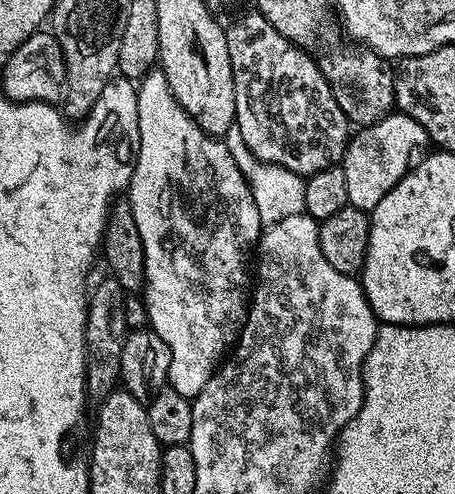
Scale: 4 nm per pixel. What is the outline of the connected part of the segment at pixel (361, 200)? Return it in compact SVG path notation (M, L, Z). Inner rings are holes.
M399 112L390 113L378 123L363 125L346 145L340 162L348 189L349 207L359 208L367 214L373 212L380 198L406 177L418 148L427 147L428 143L429 136L424 128L414 118Z

